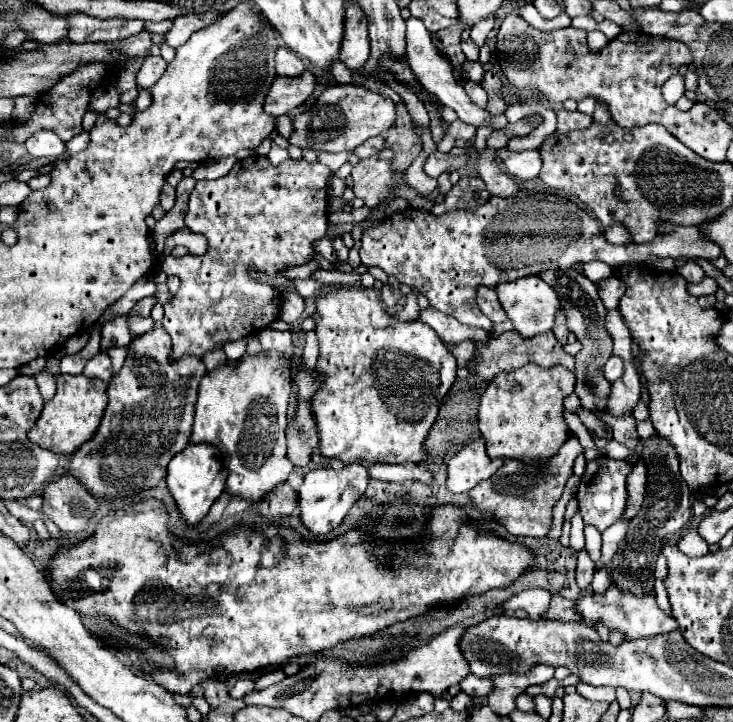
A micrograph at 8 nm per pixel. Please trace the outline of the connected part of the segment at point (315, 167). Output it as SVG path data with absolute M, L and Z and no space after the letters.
M250 156L246 160L238 160L234 164L234 168L218 178L218 180L200 180L196 184L196 188L192 190L190 194L190 204L188 204L188 212L186 212L186 226L192 230L192 232L198 232L198 234L204 234L206 240L208 240L208 252L204 256L182 256L182 258L176 258L176 256L164 256L162 258L162 270L166 274L178 274L178 278L182 280L180 284L180 290L174 294L172 302L170 304L164 304L164 330L170 334L172 338L172 360L178 360L182 358L184 354L194 354L194 356L202 356L210 350L216 350L216 348L222 348L224 342L228 340L240 340L240 338L246 338L248 334L256 334L260 332L262 328L266 328L268 322L276 320L278 312L280 312L280 304L272 304L276 300L276 290L274 288L268 288L264 284L256 284L252 282L252 278L248 276L248 270L250 268L256 268L256 270L262 270L262 272L268 272L268 274L276 274L280 268L284 266L296 266L296 264L306 264L314 250L312 250L312 242L316 238L322 238L326 234L326 226L328 226L328 196L326 196L326 182L330 178L330 170L326 166L322 166L320 162L306 162L304 158L302 160L286 160L278 166L272 166L268 162L266 156Z

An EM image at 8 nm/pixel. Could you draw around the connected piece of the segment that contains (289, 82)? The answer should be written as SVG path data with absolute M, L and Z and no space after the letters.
M304 70L300 76L276 76L272 88L266 96L264 110L272 116L288 114L308 100L308 96L316 90L316 76L310 70Z

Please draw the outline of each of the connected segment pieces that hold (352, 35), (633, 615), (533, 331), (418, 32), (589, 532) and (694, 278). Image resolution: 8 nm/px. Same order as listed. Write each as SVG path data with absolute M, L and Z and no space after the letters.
M346 6L344 18L344 38L340 44L340 60L350 70L360 70L370 58L370 42L368 42L368 26L366 16L360 6Z
M610 578L610 586L606 588L604 594L584 594L576 606L574 606L576 614L592 624L596 628L596 624L604 624L610 632L622 632L624 634L624 640L638 640L638 638L650 638L650 636L658 636L658 634L668 634L668 632L674 632L678 630L678 624L676 620L666 614L664 610L658 608L656 600L654 600L654 594L652 592L642 592L642 596L634 594L632 590L628 588L620 588L614 578Z
M526 276L526 278L514 280L514 282L502 282L494 290L496 290L498 302L502 304L508 320L512 320L514 330L518 334L522 334L524 338L530 338L530 336L544 334L544 332L552 330L560 300L558 300L556 292L540 276Z
M408 18L406 20L406 54L408 54L408 62L410 62L410 68L414 68L414 74L418 78L418 82L432 94L438 96L438 100L442 102L442 106L450 106L456 110L458 118L462 122L468 122L468 124L476 124L476 126L490 126L490 120L484 118L484 112L476 112L478 106L472 104L472 100L468 98L468 94L464 92L464 88L454 80L452 76L452 66L446 58L442 58L436 50L436 46L432 44L430 40L430 32L426 30L426 26L418 20L418 18Z
M586 526L584 528L584 534L586 534L586 548L588 548L588 554L592 556L594 562L600 560L600 532L592 526Z
M692 260L690 262L686 262L682 268L678 268L678 272L686 278L686 282L690 282L690 284L698 284L698 282L702 282L704 280L704 270L698 266L698 264L694 264Z

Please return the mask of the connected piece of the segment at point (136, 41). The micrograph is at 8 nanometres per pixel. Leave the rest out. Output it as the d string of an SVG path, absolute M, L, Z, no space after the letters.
M142 30L140 34L132 36L132 38L108 44L108 48L120 48L120 52L128 52L128 56L132 56L132 58L148 56L150 46L152 46L152 40L150 40L150 34L146 30Z

